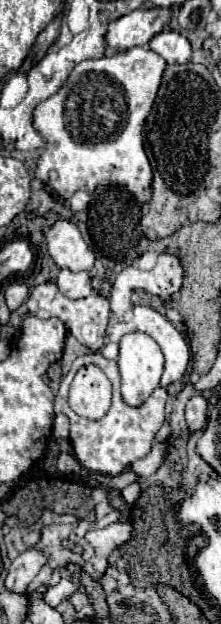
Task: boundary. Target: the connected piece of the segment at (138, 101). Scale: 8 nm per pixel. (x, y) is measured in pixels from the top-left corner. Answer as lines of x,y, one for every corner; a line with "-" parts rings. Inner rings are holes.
139,46
129,48
125,52
117,52
113,56
79,62
63,84
63,88
51,98
39,102
33,110
33,128
45,142
45,150
37,160
35,178
51,186
63,200
71,200
77,190
93,194
93,190
103,186
121,186
129,194
133,194
141,206
149,204
153,170
143,150
143,124
151,112
165,66
167,64
159,54
-
105,76
121,86
105,86

